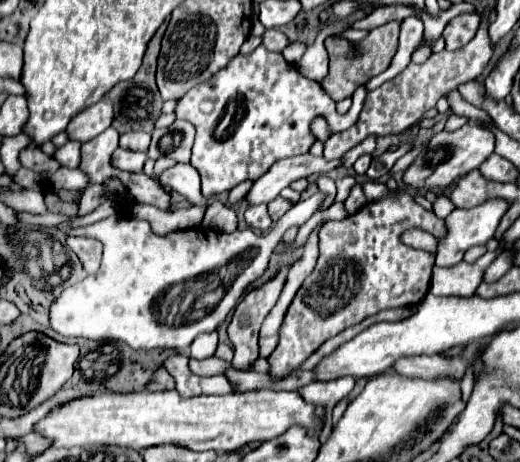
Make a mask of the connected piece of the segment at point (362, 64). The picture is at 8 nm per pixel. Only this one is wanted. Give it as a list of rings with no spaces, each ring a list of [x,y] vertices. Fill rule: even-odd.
[[[390,21],[382,27],[376,27],[368,33],[368,37],[364,41],[360,41],[360,57],[348,59],[348,47],[352,47],[352,43],[338,39],[338,37],[328,37],[326,39],[326,51],[330,57],[330,71],[328,75],[320,81],[320,87],[324,87],[324,91],[334,97],[334,101],[340,101],[342,97],[350,97],[356,87],[364,85],[368,79],[372,79],[374,75],[380,75],[382,71],[388,69],[392,57],[396,55],[398,49],[398,33],[400,33],[400,23],[398,21]]]

